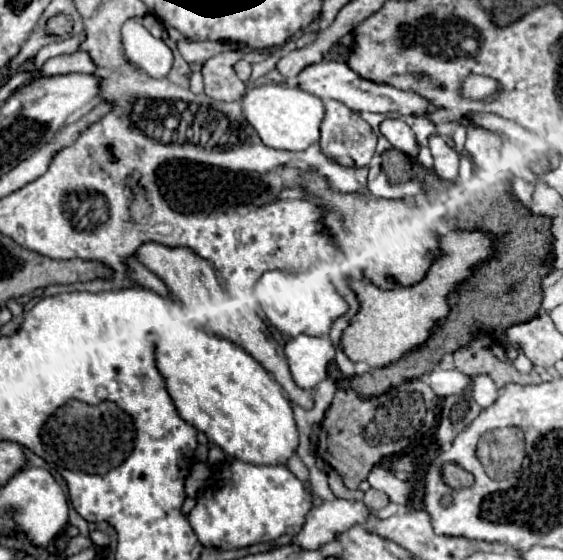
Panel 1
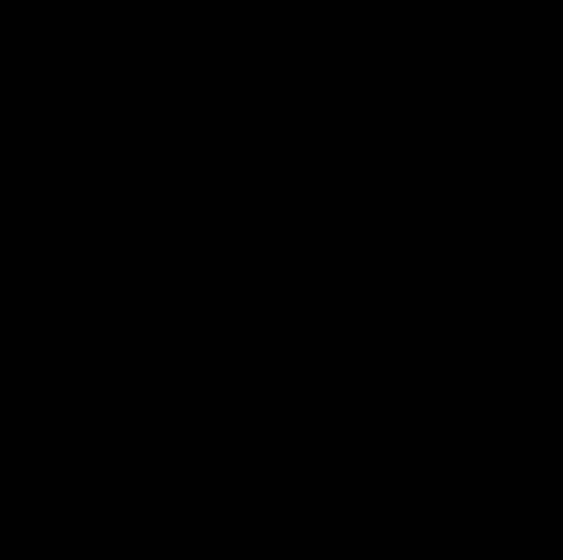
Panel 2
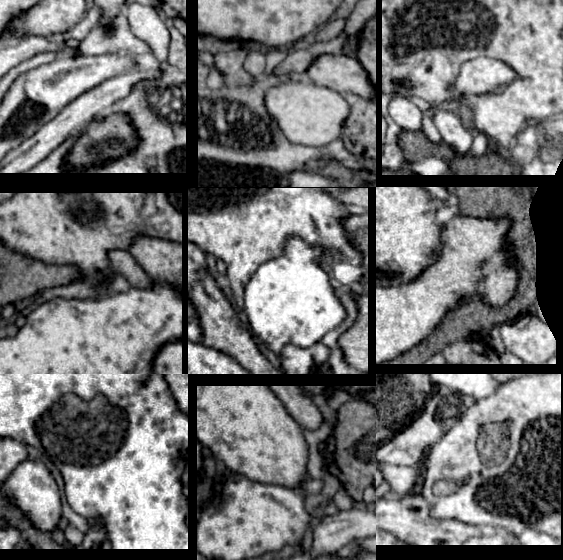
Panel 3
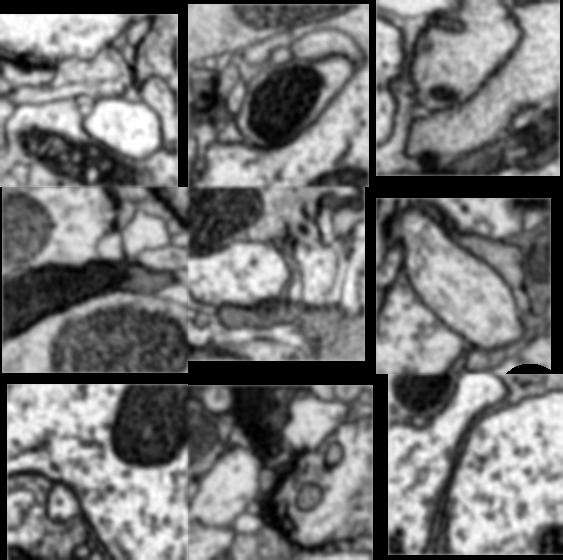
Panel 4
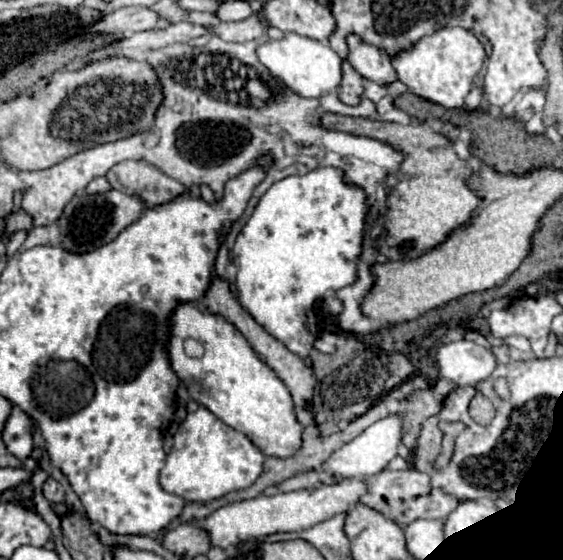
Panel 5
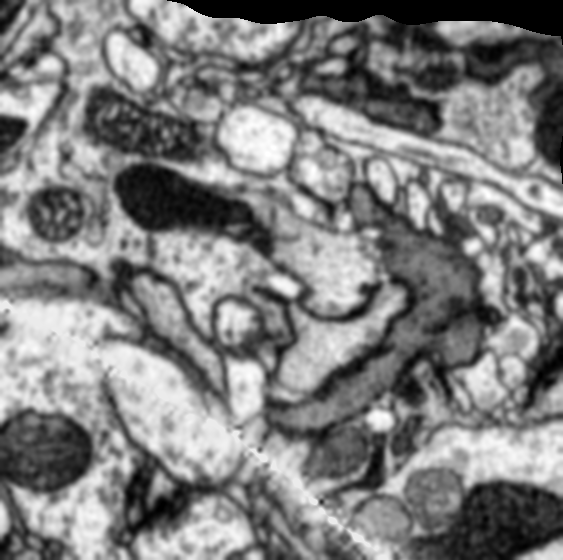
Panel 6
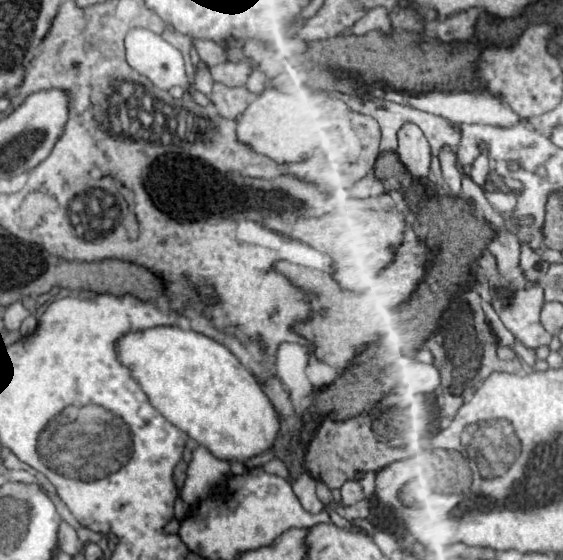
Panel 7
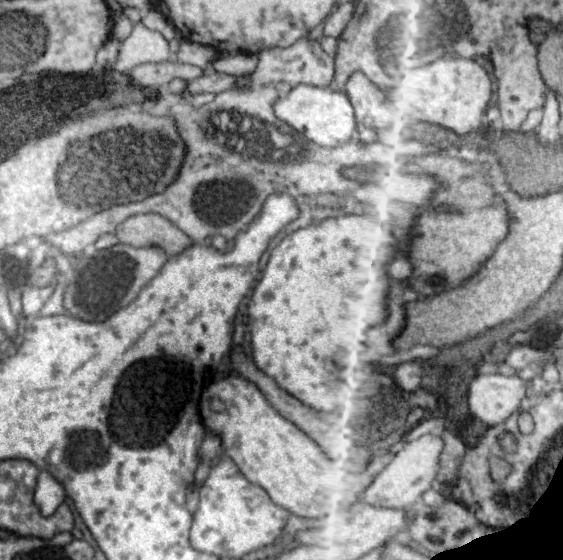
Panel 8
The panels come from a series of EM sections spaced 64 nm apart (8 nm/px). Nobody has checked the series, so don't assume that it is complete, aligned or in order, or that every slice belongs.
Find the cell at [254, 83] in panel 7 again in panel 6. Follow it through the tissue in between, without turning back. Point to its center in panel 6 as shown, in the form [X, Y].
[227, 90]

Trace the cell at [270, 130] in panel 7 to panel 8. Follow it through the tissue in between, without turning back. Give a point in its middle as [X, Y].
[328, 118]

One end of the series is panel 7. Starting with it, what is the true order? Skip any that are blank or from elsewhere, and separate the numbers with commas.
7, 6, 1, 3, 5, 8, 4

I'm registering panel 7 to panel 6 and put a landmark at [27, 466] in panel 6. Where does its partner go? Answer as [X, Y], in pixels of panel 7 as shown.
[73, 461]

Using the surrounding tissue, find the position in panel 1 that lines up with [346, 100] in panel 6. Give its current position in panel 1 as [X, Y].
[364, 71]

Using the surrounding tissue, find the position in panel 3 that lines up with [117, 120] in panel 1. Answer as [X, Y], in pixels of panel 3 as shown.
[120, 103]

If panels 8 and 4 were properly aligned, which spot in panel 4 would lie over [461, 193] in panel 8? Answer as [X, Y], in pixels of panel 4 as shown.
[455, 7]

